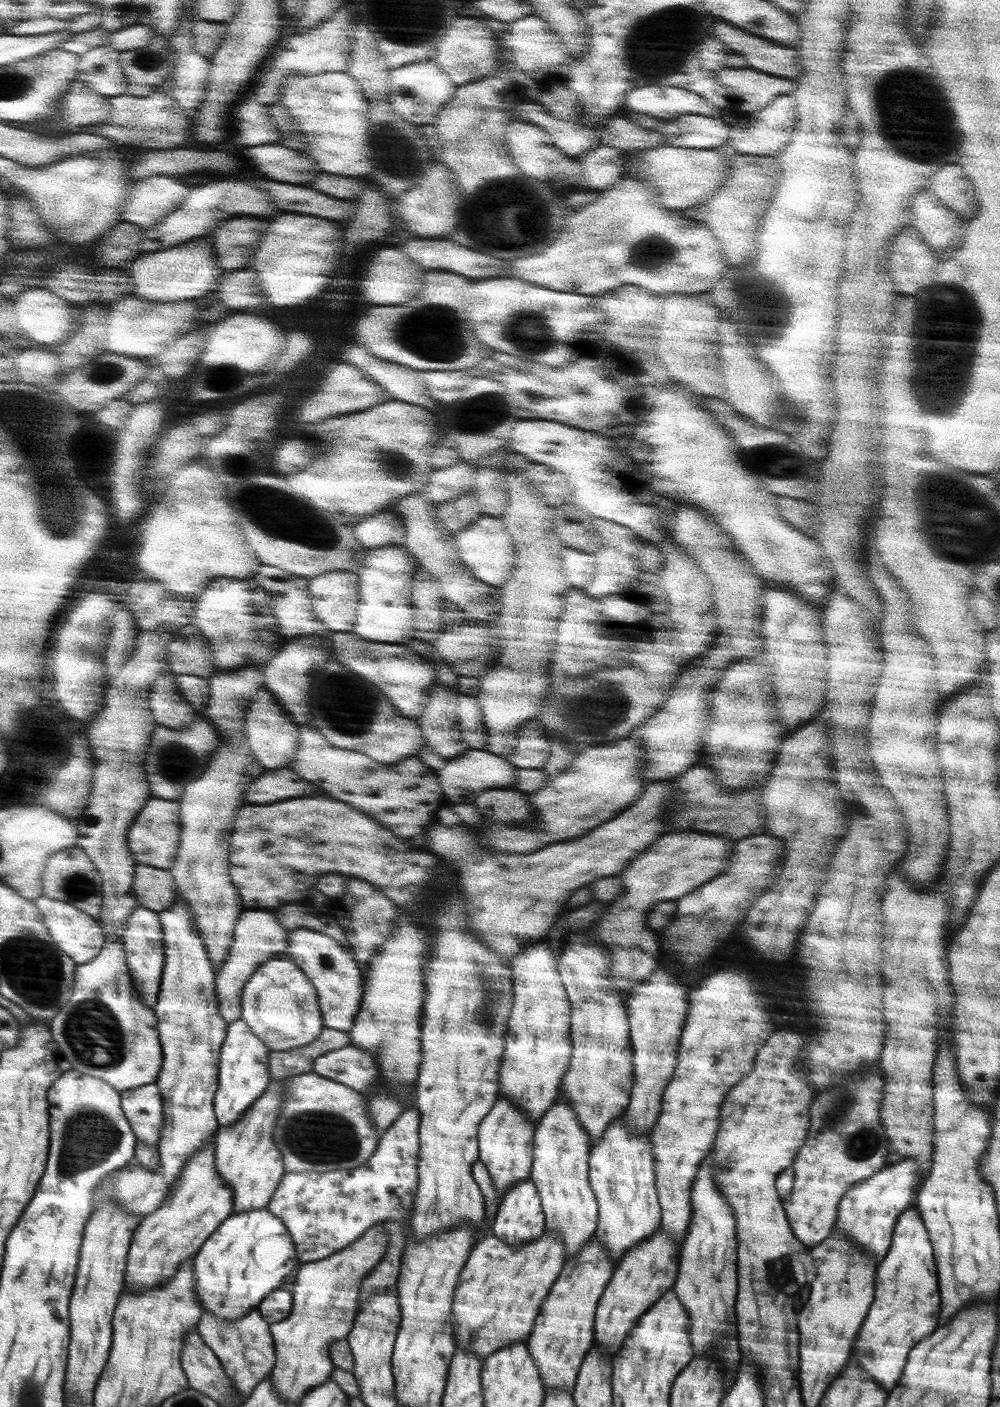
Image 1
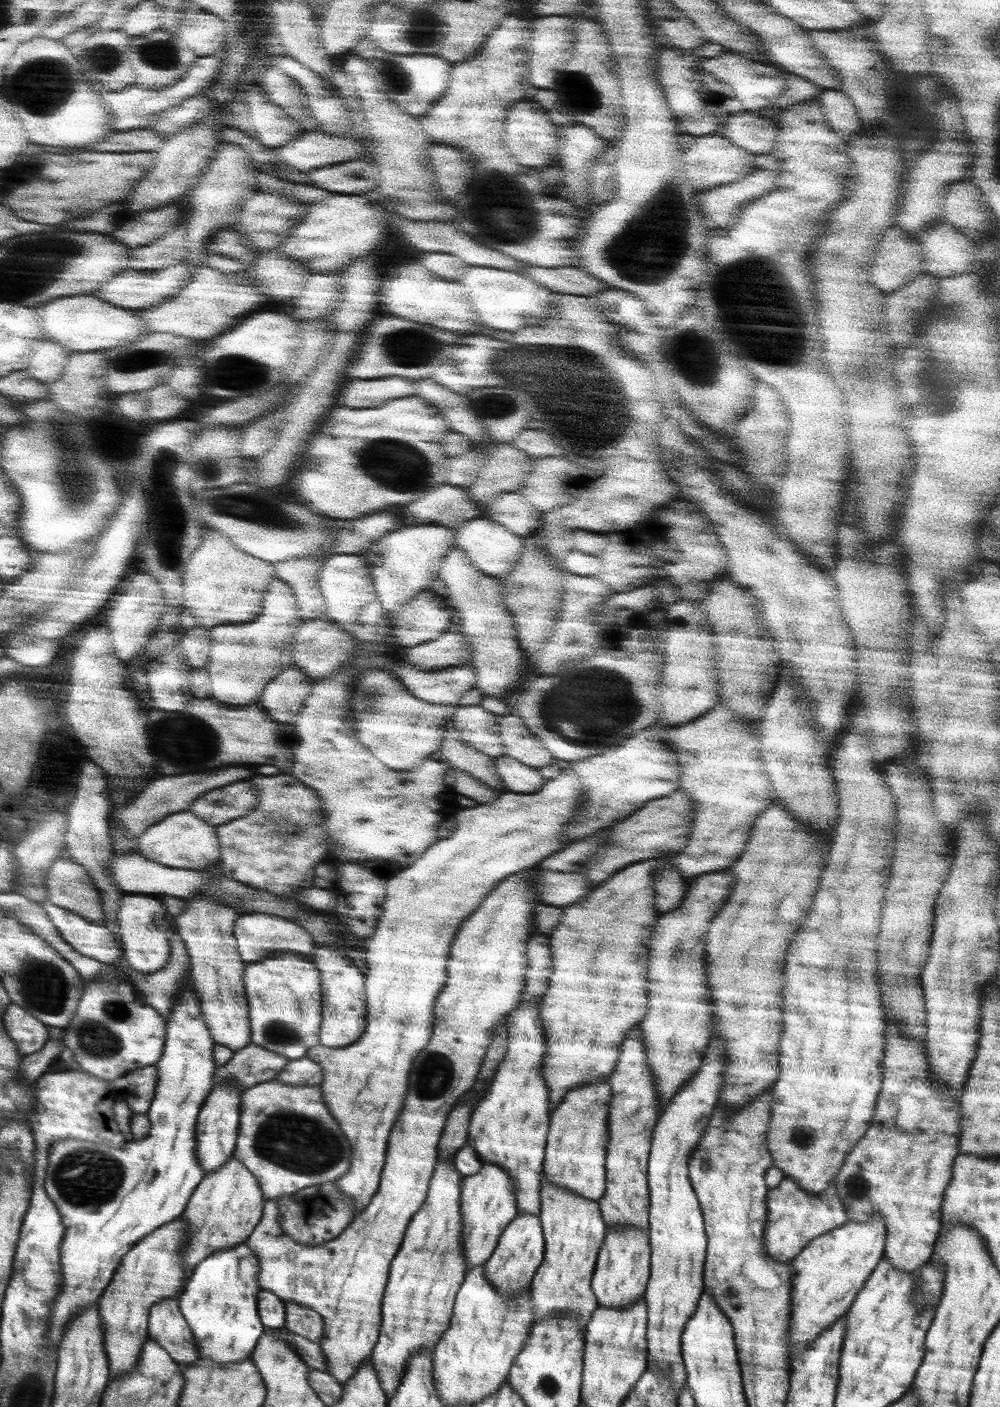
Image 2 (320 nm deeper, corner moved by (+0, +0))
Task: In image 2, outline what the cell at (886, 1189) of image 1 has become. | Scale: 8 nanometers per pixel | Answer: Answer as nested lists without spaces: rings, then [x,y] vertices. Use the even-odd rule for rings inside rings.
[[[879,1214],[866,1223],[849,1221],[820,1235],[791,1261],[796,1284],[793,1290],[792,1320],[789,1322],[789,1358],[805,1350],[852,1306],[885,1254],[888,1242],[886,1221]]]

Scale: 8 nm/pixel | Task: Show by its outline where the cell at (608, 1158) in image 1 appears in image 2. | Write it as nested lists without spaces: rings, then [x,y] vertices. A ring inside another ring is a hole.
[[[622,1227],[606,1232],[592,1280],[593,1293],[601,1306],[626,1308],[636,1303],[644,1297],[651,1274],[652,1248],[649,1245],[649,1231],[642,1231],[638,1227]]]

